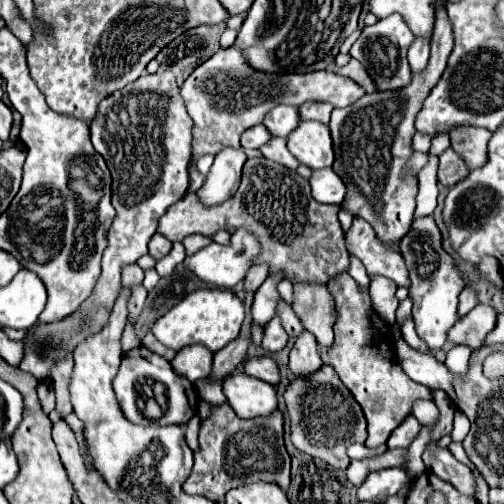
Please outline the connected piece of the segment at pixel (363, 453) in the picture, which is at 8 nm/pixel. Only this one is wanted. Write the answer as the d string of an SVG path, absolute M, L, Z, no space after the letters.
M354 443L354 445L348 447L348 455L350 455L352 459L364 459L364 457L370 457L370 455L380 455L380 453L384 453L387 449L388 447L386 444L375 449L368 449L366 445L358 445L358 443Z

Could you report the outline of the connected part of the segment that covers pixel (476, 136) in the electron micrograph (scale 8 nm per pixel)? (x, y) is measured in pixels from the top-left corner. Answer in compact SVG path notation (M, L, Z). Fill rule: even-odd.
M464 127L464 129L452 129L450 133L450 147L460 153L468 169L478 169L488 159L488 141L490 131L488 129L476 129L476 127Z

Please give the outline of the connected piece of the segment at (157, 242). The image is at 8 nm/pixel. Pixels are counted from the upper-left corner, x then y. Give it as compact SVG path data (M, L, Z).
M154 233L154 235L152 235L150 255L152 255L154 259L162 259L164 255L170 253L170 249L172 249L172 243L170 243L164 235L160 235L160 233Z

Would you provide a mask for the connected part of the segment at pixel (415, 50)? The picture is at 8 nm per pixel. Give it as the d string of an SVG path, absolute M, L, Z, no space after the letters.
M416 37L408 49L408 61L414 73L420 73L428 65L428 55L430 55L430 39Z

